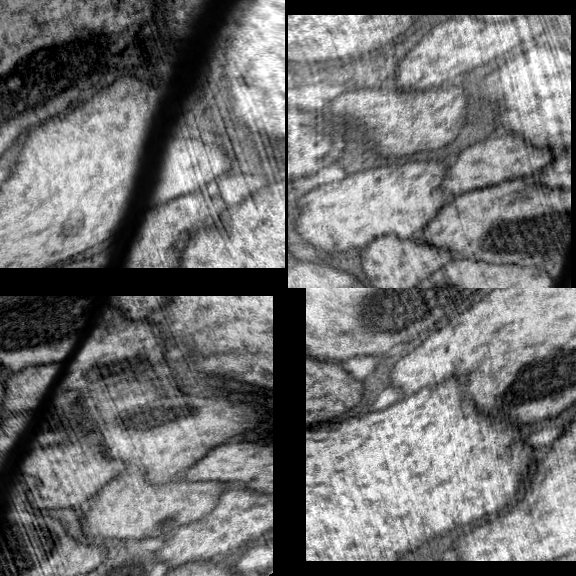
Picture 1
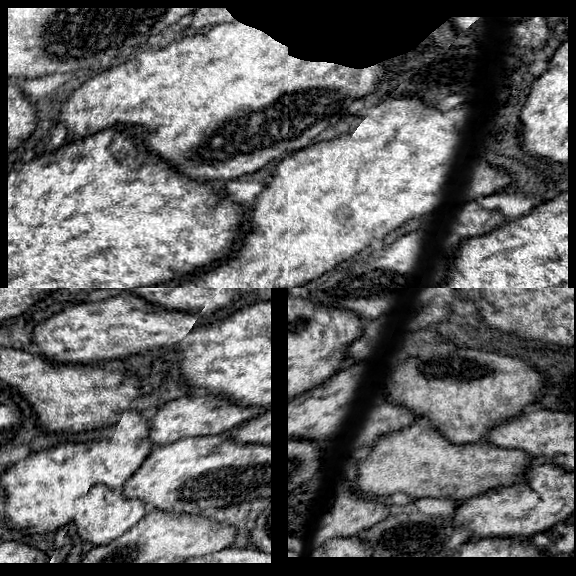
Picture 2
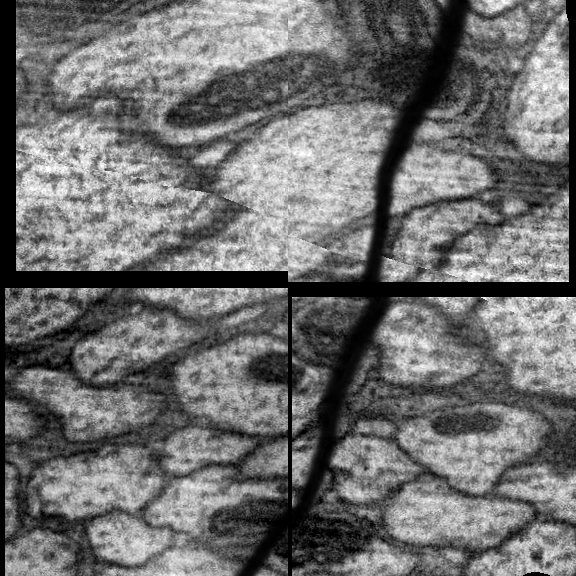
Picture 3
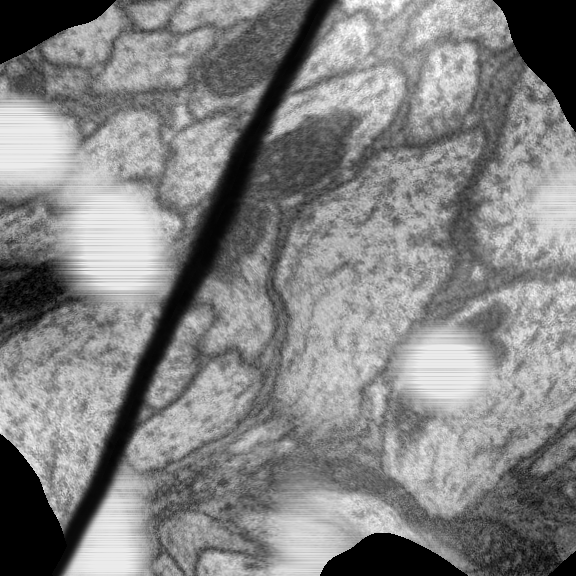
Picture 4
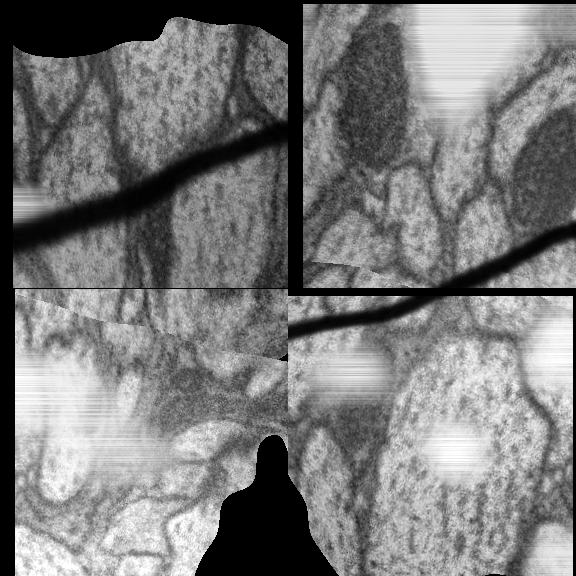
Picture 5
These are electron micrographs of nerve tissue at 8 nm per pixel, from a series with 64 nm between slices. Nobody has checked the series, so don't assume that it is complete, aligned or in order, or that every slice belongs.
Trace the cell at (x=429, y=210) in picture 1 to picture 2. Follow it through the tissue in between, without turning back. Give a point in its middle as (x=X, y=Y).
(x=46, y=495)

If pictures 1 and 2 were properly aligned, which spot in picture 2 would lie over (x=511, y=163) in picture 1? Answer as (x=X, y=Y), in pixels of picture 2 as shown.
(x=227, y=416)

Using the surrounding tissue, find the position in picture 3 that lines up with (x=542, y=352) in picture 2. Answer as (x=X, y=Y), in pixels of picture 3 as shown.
(x=570, y=403)

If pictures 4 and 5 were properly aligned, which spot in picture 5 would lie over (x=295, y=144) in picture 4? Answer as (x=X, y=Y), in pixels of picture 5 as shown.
(x=535, y=166)

